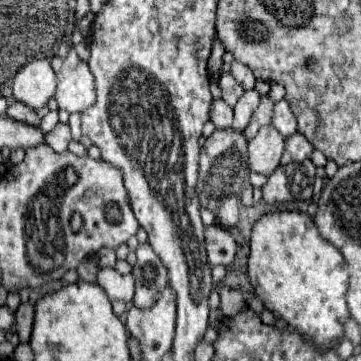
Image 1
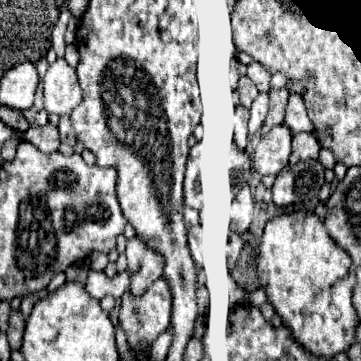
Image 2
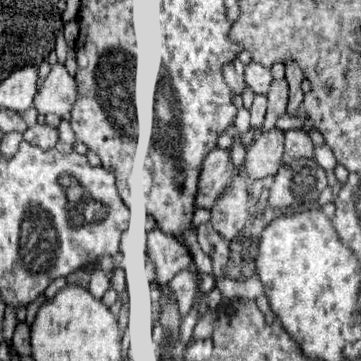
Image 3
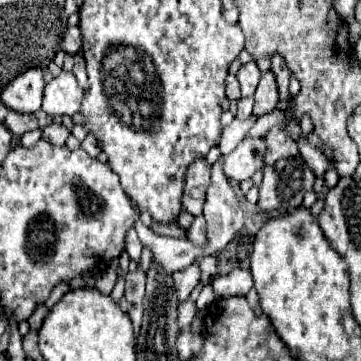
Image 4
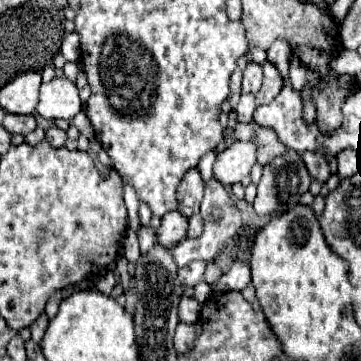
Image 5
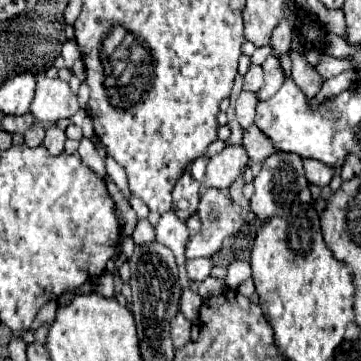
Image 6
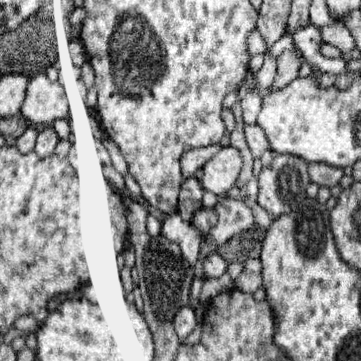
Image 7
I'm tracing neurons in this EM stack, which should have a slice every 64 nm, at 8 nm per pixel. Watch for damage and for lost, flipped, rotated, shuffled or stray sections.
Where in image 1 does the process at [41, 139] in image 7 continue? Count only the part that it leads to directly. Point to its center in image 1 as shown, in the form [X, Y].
[59, 139]

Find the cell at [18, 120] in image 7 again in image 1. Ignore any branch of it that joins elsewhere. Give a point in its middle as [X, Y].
[16, 110]

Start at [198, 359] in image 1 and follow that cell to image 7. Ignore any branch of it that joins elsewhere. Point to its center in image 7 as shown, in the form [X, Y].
[185, 322]

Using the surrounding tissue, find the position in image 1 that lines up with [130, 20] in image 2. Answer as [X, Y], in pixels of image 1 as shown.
[139, 20]

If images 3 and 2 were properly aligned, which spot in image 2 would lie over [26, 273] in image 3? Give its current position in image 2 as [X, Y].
[21, 273]

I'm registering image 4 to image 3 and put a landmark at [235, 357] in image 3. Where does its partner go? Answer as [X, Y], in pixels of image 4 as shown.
[229, 357]

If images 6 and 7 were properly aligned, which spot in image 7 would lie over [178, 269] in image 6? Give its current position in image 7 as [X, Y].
[187, 267]

